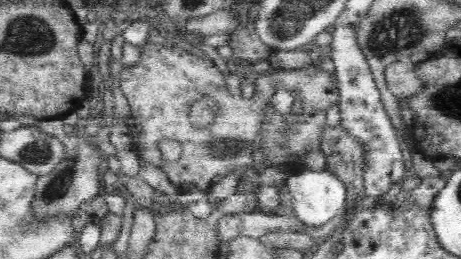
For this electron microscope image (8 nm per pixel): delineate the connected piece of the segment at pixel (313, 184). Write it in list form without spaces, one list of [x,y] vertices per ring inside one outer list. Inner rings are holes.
[[[309,169],[301,170],[298,174],[288,176],[284,184],[288,187],[288,194],[292,205],[291,209],[295,217],[308,226],[320,226],[332,220],[336,214],[344,210],[347,199],[345,183],[332,174],[329,170],[314,171]]]

